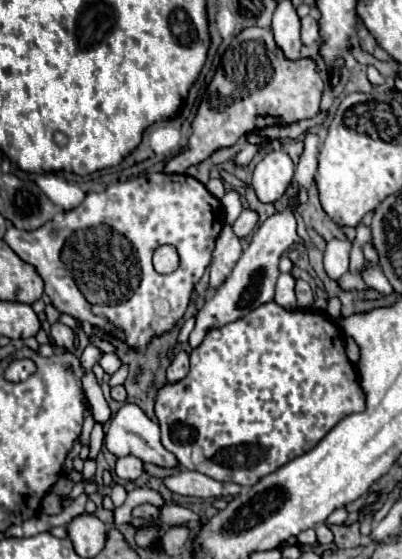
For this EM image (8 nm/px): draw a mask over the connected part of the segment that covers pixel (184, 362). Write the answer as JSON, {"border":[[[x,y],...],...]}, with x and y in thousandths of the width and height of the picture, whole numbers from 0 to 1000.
{"border":[[[443,628],[443,631],[428,639],[423,653],[418,653],[418,664],[413,664],[413,667],[418,667],[418,682],[423,682],[423,685],[448,682],[453,674],[463,674],[468,660],[473,660],[468,631],[463,631],[463,628]]]}

